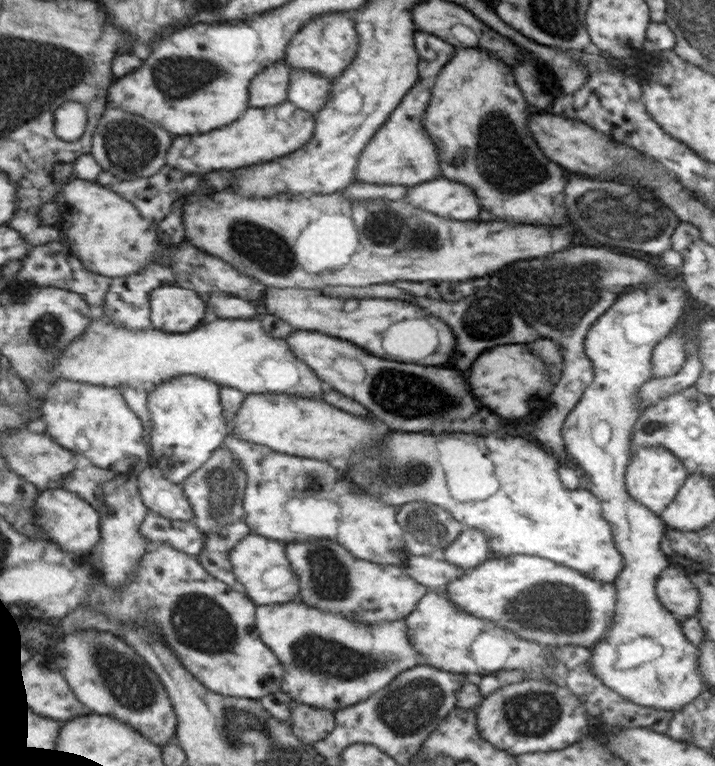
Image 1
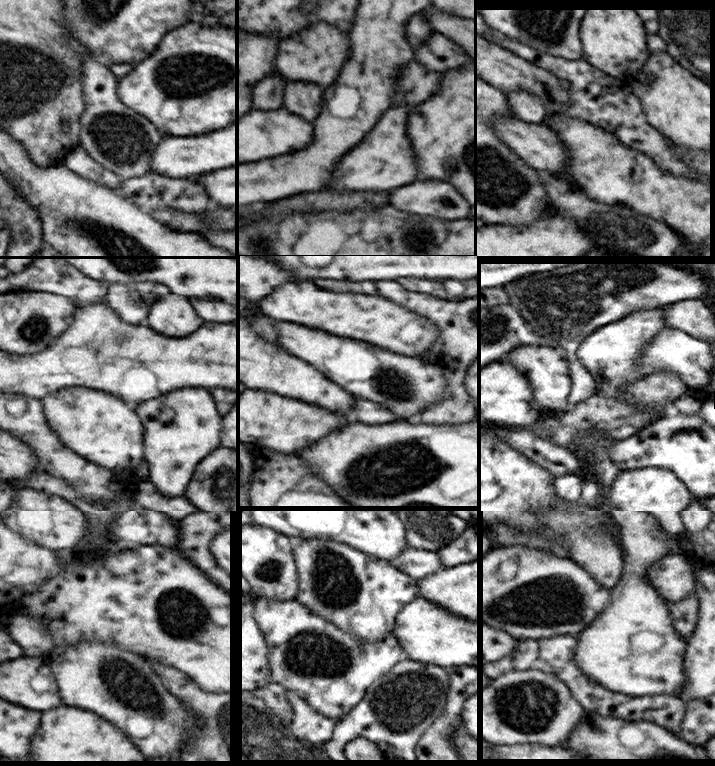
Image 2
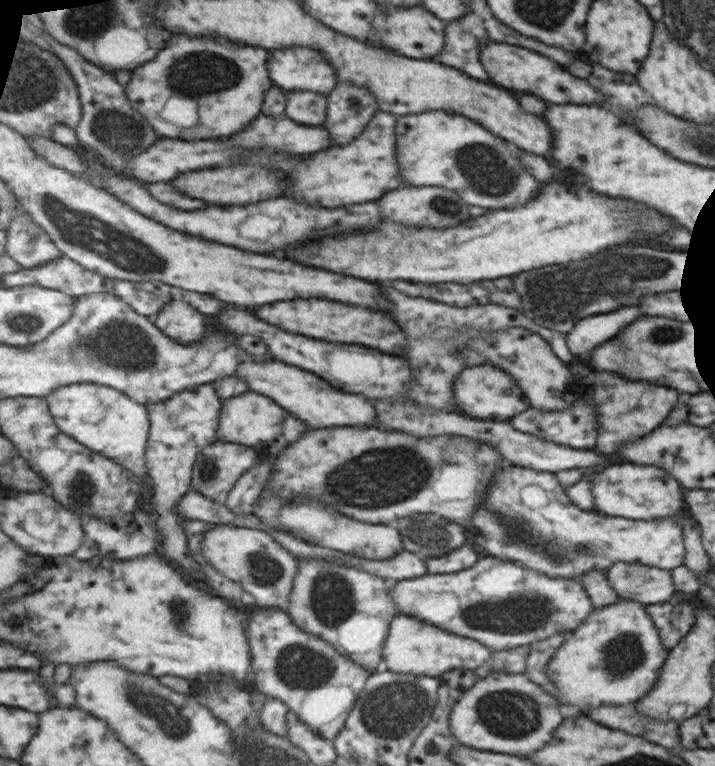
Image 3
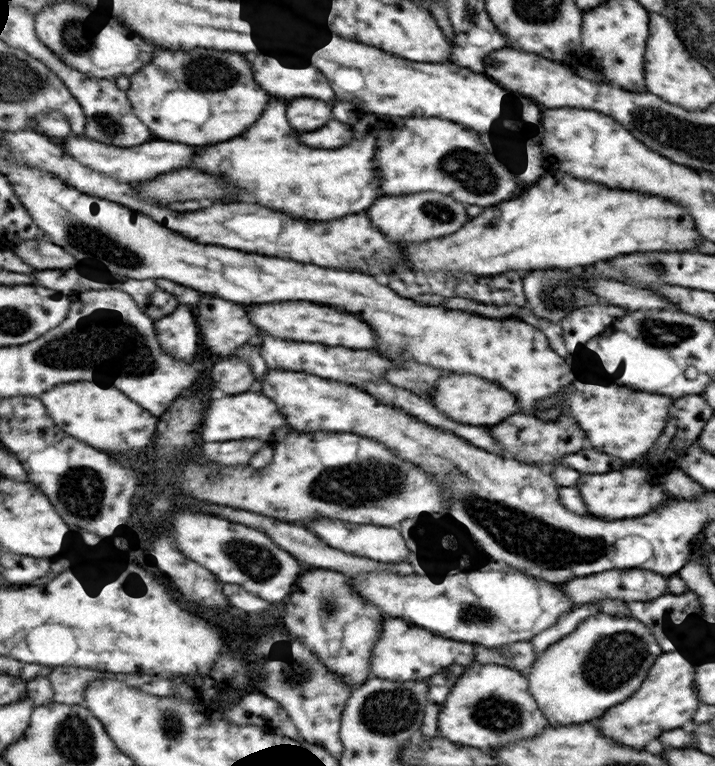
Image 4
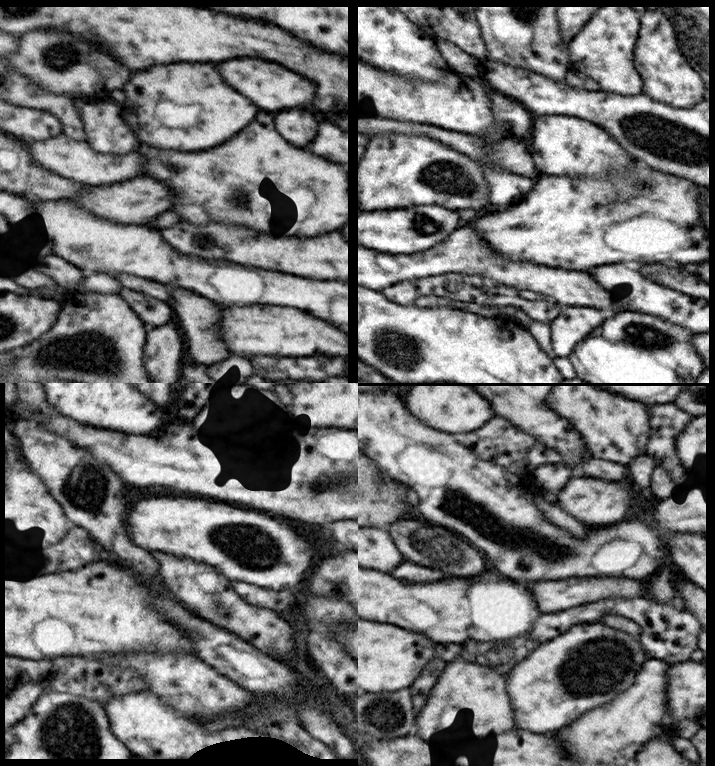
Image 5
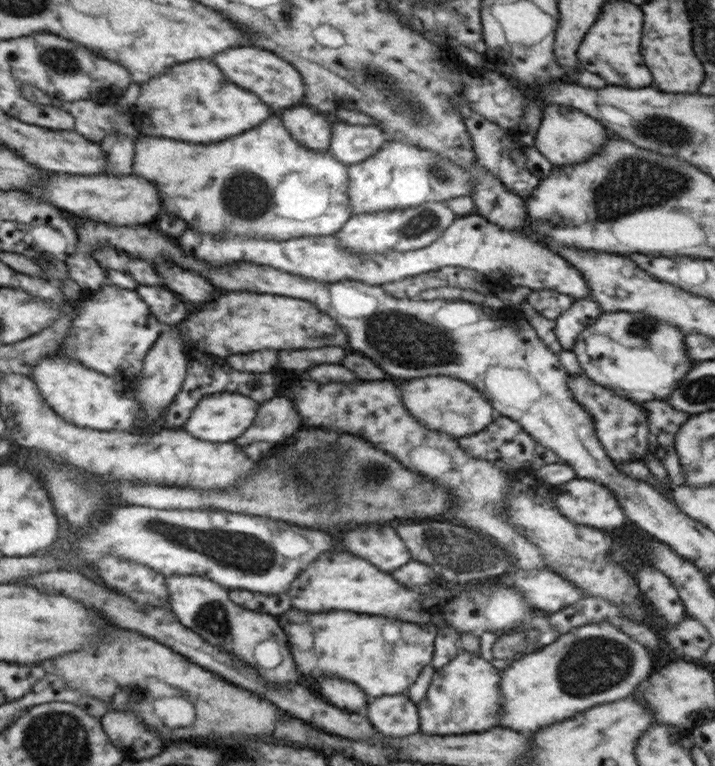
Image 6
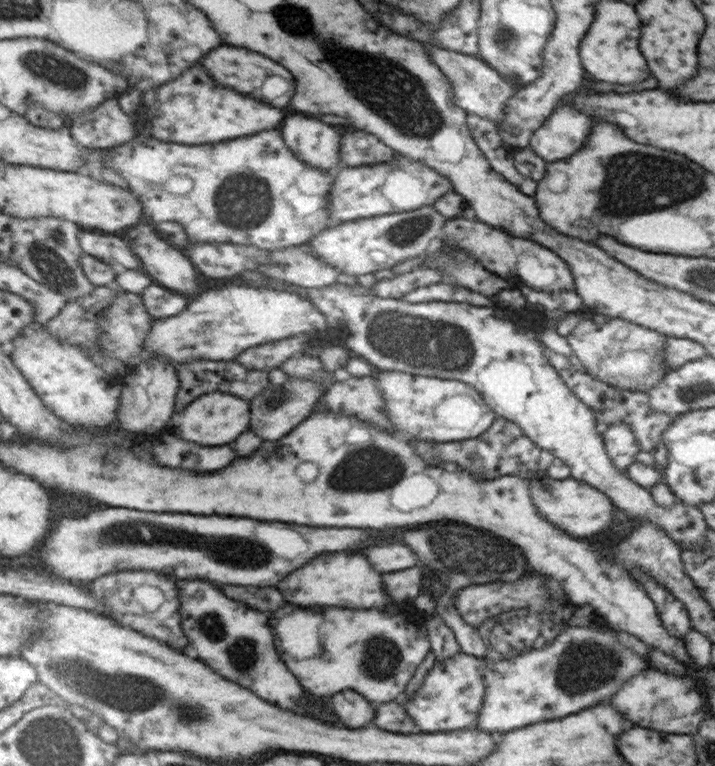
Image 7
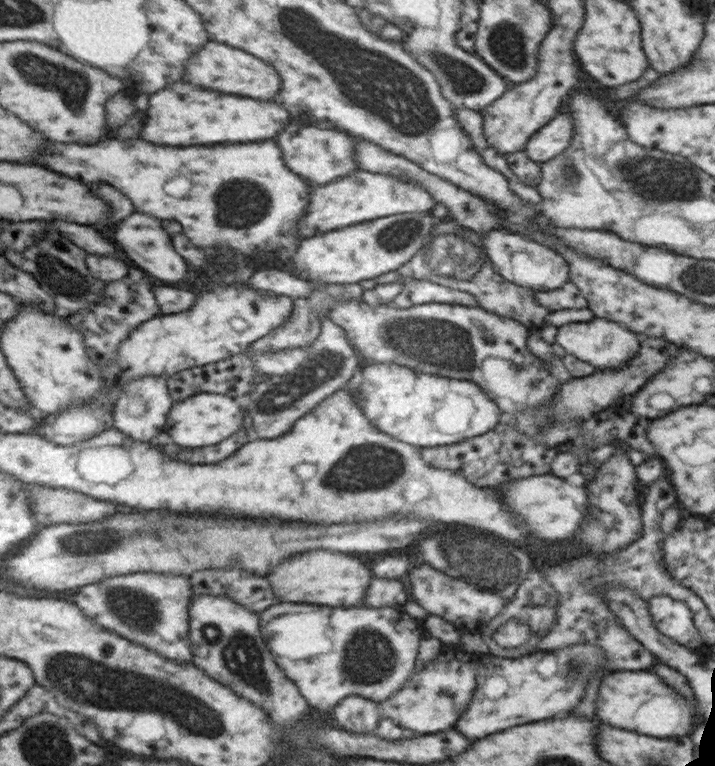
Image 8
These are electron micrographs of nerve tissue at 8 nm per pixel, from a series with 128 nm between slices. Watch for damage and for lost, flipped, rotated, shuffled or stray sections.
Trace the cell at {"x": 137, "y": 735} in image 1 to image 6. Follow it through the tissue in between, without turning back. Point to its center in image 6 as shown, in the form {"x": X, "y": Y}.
{"x": 53, "y": 756}

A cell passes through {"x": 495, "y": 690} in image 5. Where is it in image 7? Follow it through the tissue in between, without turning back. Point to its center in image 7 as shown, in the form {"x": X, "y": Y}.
{"x": 451, "y": 697}

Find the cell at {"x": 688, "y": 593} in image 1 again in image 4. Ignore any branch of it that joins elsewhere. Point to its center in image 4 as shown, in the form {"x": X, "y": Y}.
{"x": 627, "y": 585}

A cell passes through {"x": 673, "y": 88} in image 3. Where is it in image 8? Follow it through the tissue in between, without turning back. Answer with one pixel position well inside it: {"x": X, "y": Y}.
{"x": 670, "y": 32}

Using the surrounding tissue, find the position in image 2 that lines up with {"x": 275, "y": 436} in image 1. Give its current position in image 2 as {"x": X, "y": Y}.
{"x": 276, "y": 431}

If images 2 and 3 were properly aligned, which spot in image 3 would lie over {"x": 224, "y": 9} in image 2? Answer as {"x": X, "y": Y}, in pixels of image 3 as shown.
{"x": 228, "y": 9}

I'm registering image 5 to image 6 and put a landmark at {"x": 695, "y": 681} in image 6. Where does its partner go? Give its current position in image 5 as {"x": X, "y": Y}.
{"x": 686, "y": 684}

